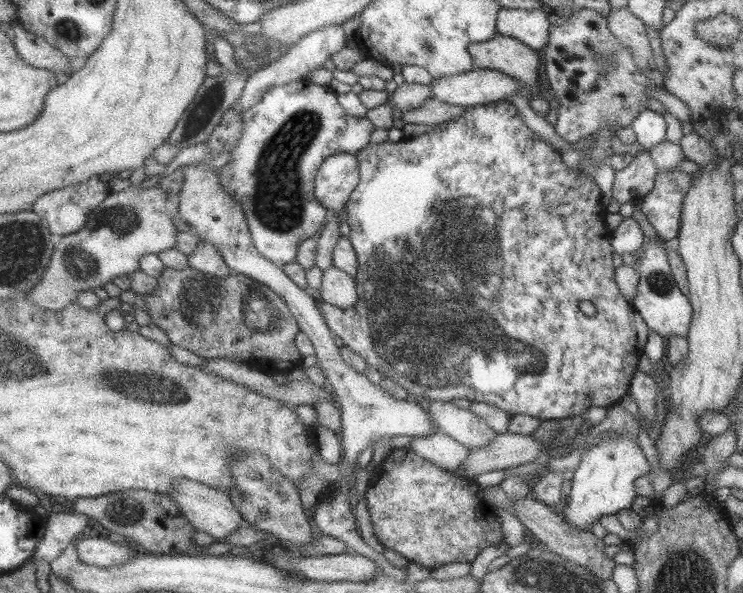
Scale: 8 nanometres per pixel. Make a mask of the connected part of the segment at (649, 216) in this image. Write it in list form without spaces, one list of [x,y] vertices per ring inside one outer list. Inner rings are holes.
[[[683,172],[658,173],[654,188],[637,202],[636,206],[661,239],[671,241],[677,237],[681,200],[693,184],[694,178]]]

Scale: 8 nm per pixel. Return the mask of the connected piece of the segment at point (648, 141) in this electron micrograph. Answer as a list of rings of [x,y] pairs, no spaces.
[[[647,109],[639,112],[629,128],[635,134],[636,142],[647,152],[665,140],[665,122],[657,112]]]

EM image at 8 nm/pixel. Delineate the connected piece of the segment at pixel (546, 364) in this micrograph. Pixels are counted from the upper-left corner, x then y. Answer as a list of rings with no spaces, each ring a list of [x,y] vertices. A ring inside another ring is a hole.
[[[510,100],[467,107],[456,120],[437,124],[420,136],[402,139],[400,142],[387,140],[377,145],[369,144],[354,156],[358,163],[359,181],[345,203],[342,220],[349,225],[348,240],[357,259],[357,274],[354,278],[357,302],[352,307],[341,309],[317,298],[317,308],[332,334],[341,338],[349,350],[361,356],[367,366],[379,371],[382,378],[397,383],[407,391],[409,397],[418,398],[419,403],[430,400],[481,402],[500,408],[510,415],[522,414],[541,421],[581,415],[590,406],[606,408],[617,404],[622,396],[628,394],[629,383],[636,371],[639,356],[643,353],[649,329],[641,315],[619,293],[619,287],[614,281],[610,244],[612,231],[604,221],[606,211],[601,203],[601,191],[592,178],[580,178],[573,168],[565,166],[559,152],[525,126]],[[375,228],[381,228],[381,240],[375,238]],[[581,300],[593,304],[595,316],[581,314],[577,305]]]

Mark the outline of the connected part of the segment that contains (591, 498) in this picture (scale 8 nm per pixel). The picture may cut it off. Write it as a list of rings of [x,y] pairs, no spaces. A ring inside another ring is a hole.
[[[601,434],[587,450],[579,456],[578,466],[573,472],[567,504],[563,506],[563,517],[575,529],[591,530],[591,525],[605,514],[615,514],[623,508],[631,508],[636,494],[633,482],[639,476],[649,474],[649,464],[635,440],[615,434]]]

